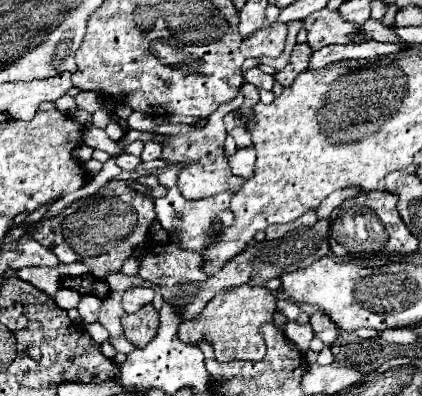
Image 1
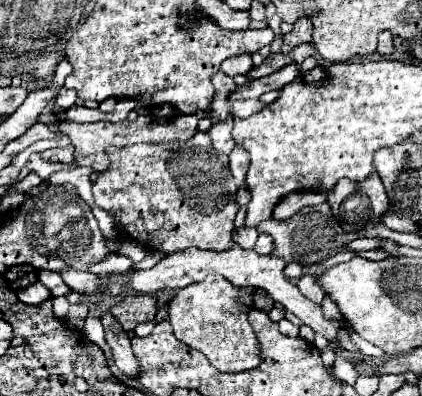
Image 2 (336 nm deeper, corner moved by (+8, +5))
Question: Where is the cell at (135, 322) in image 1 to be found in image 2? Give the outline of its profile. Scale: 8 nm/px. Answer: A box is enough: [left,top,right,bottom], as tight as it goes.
[110,295,158,331]

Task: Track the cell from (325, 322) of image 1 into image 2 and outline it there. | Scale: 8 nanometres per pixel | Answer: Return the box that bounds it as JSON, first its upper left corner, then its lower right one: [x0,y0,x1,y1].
[298,273,324,303]

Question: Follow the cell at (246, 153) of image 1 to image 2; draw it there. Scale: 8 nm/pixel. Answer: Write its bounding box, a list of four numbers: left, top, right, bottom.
[208,115,234,153]

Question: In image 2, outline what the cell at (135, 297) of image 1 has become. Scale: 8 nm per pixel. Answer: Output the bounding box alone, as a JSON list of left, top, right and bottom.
[62,271,100,295]

